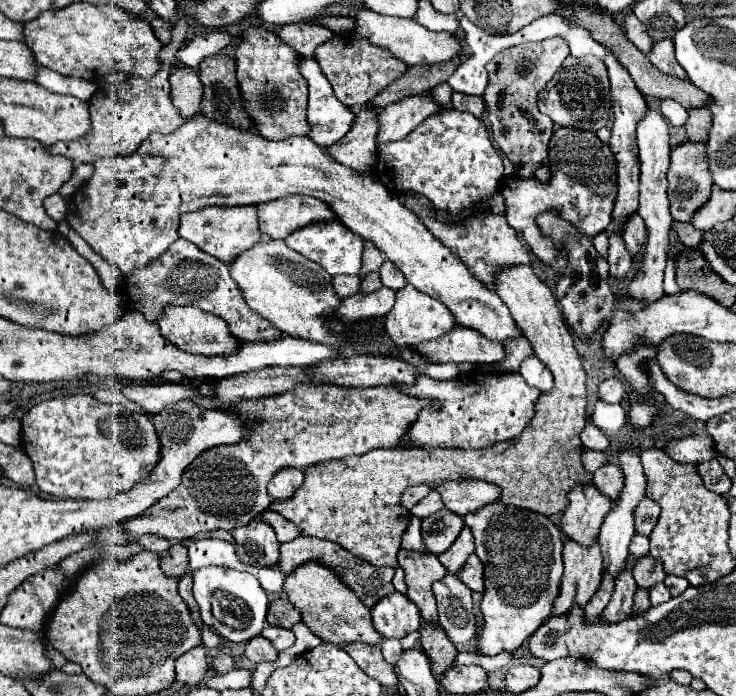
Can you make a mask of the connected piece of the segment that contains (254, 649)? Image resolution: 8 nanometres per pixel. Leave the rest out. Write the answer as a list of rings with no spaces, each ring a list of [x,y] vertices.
[[[256,636],[252,638],[248,644],[246,644],[246,652],[244,656],[256,664],[260,662],[276,662],[278,660],[278,652],[276,648],[272,646],[270,640],[262,638],[262,636]]]

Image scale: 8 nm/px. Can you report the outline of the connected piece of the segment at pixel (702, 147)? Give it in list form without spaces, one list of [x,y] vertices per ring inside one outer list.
[[[686,142],[682,146],[678,146],[676,150],[672,150],[672,162],[670,162],[670,170],[668,170],[668,182],[670,182],[670,190],[668,190],[668,200],[670,200],[670,212],[672,218],[678,222],[692,222],[692,214],[696,214],[696,210],[700,210],[700,206],[704,206],[704,202],[708,202],[708,194],[712,188],[712,172],[708,168],[708,156],[706,156],[706,144],[694,144],[694,142]]]

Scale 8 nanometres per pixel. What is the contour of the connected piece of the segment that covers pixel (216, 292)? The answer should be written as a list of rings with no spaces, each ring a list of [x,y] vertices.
[[[182,238],[144,270],[134,270],[132,274],[122,276],[116,296],[120,298],[124,312],[140,310],[140,314],[144,314],[152,324],[158,324],[166,306],[196,306],[224,318],[236,340],[270,342],[272,338],[280,338],[280,330],[276,330],[266,318],[260,318],[260,314],[244,302],[244,296],[236,290],[236,282],[232,282],[232,276],[228,274],[228,266]]]

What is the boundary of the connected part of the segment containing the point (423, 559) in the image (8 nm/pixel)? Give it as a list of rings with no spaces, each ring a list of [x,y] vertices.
[[[400,550],[398,564],[406,572],[406,596],[420,608],[424,622],[436,622],[438,614],[432,582],[444,578],[446,568],[434,554],[412,554],[410,550]]]

